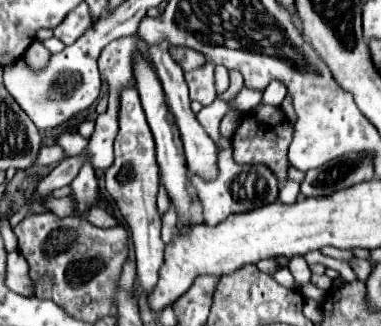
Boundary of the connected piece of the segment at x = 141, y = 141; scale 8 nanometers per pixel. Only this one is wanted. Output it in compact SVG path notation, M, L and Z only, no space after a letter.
M127 87L121 91L119 103L119 133L115 139L115 161L105 173L105 189L117 203L125 223L131 231L137 259L137 285L147 297L159 279L159 269L163 265L165 245L161 241L161 219L157 213L155 197L159 187L159 167L155 161L155 143L149 131L141 99L135 87Z

